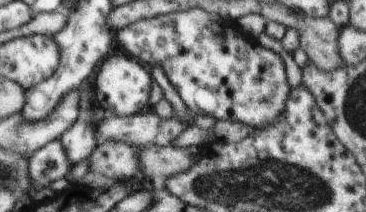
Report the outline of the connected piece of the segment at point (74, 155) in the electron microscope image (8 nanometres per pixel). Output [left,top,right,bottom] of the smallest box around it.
[59,87,97,168]

